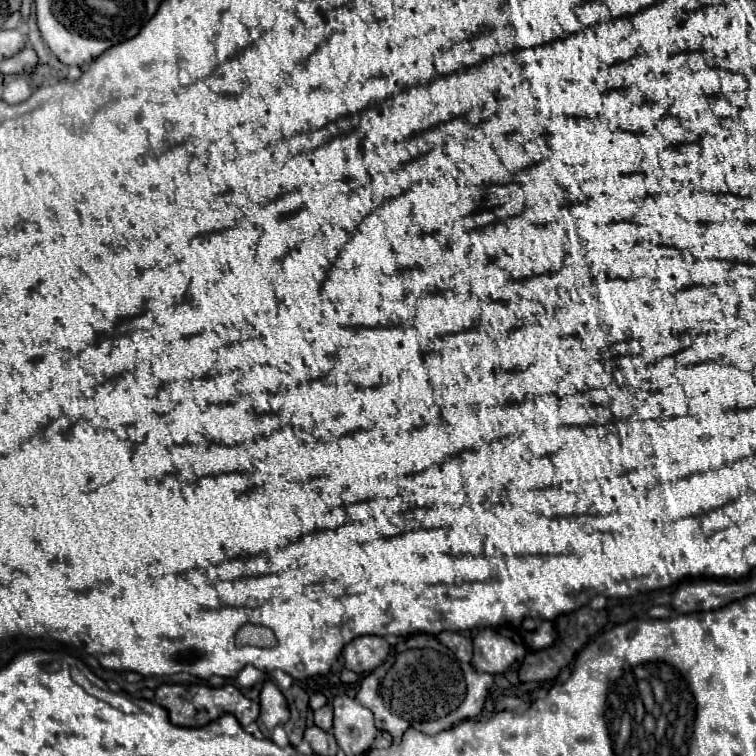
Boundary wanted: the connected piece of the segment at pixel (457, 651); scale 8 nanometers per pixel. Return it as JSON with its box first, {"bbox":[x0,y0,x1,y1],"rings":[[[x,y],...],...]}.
{"bbox":[437,632,473,662],"rings":[[[441,632],[437,636],[437,640],[441,640],[441,644],[445,644],[461,662],[471,662],[473,656],[473,644],[469,638],[457,634],[457,632]]]}

